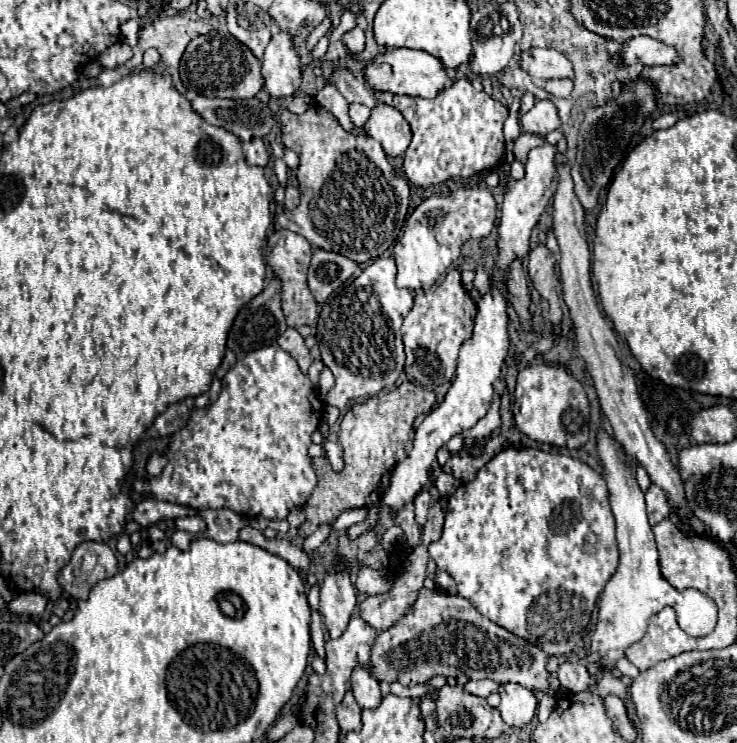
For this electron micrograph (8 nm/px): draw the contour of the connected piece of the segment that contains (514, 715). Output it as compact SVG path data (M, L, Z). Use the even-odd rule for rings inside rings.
M504 683L498 689L500 693L500 715L510 727L524 727L536 715L536 697L530 689L516 683Z

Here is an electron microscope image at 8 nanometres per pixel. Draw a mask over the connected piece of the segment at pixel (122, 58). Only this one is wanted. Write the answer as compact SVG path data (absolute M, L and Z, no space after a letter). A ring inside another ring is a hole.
M116 43L112 47L108 47L100 57L98 61L106 67L120 67L124 65L128 59L132 57L132 47L128 47L126 43Z

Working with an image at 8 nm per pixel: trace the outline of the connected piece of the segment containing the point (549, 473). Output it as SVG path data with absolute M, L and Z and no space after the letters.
M506 447L502 449L496 457L490 459L478 473L476 479L470 481L468 485L458 485L458 489L450 495L448 499L448 513L442 529L442 537L434 541L430 547L430 559L436 561L436 567L446 571L458 587L458 595L468 599L484 617L494 621L496 625L508 629L510 633L538 645L544 649L548 655L566 655L570 653L580 641L582 641L582 631L586 629L592 609L596 607L596 597L602 593L604 585L608 579L614 575L618 567L618 547L614 539L614 515L608 505L608 489L600 473L596 473L592 467L588 467L580 459L572 459L562 453L546 453L540 449L514 449Z

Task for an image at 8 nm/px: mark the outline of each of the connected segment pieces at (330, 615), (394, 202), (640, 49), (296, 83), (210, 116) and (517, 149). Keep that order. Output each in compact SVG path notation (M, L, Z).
M324 571L324 583L320 587L320 613L324 617L324 623L328 627L328 633L332 639L340 637L348 625L348 619L356 607L356 591L352 587L352 581L346 571Z
M310 105L302 115L282 111L280 129L282 129L282 143L286 145L286 149L294 149L300 157L296 177L302 197L298 209L284 210L276 221L284 229L288 227L290 231L306 237L314 247L342 253L356 263L366 263L382 255L398 239L410 203L408 181L394 173L382 145L378 141L370 141L368 137L354 137L346 133L340 127L338 119L320 105Z
M652 37L630 39L622 49L622 57L624 57L624 63L628 65L636 61L644 65L664 65L664 67L680 63L680 55L676 47L660 43L658 39L652 39Z
M276 31L262 57L264 89L270 97L290 97L302 83L302 61L288 31Z
M196 97L192 107L208 123L224 127L242 141L254 137L268 137L274 127L270 103L262 103L258 97L252 99L218 99L218 97Z
M522 133L516 141L514 141L514 157L518 161L524 163L524 159L528 157L528 151L534 147L542 147L544 139L538 135L530 135L530 133Z

